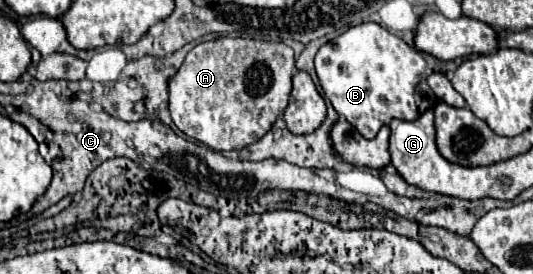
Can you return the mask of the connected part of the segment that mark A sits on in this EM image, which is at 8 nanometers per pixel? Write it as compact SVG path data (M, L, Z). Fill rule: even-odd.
M220 37L196 45L184 59L178 73L170 79L170 115L174 125L188 137L212 147L214 151L244 149L264 137L280 113L284 113L292 89L294 51L284 43Z

